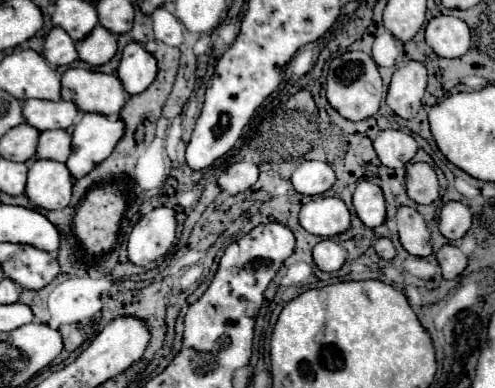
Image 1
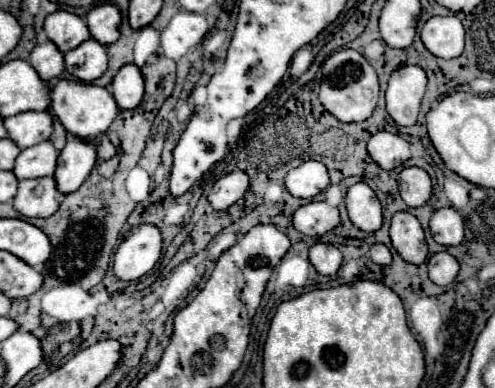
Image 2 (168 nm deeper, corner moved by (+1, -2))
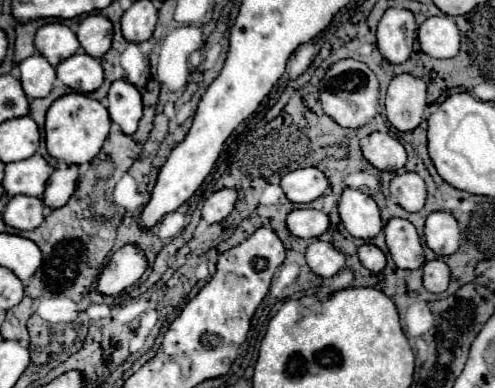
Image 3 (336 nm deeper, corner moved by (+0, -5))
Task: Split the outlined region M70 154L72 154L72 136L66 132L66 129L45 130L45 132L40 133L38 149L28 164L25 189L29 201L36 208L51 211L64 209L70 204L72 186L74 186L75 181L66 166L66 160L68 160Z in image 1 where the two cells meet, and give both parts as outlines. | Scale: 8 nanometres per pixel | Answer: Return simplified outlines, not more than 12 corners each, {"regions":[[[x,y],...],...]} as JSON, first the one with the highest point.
{"regions":[[[66,129],[40,133],[31,161],[66,163],[72,154],[72,136]],[[30,161],[25,193],[38,209],[70,204],[66,163]]]}

